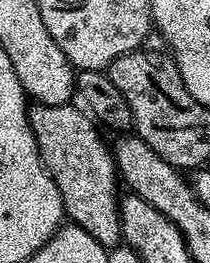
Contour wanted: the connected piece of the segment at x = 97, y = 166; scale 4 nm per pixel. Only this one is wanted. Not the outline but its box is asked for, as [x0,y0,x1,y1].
[28,103,122,246]

